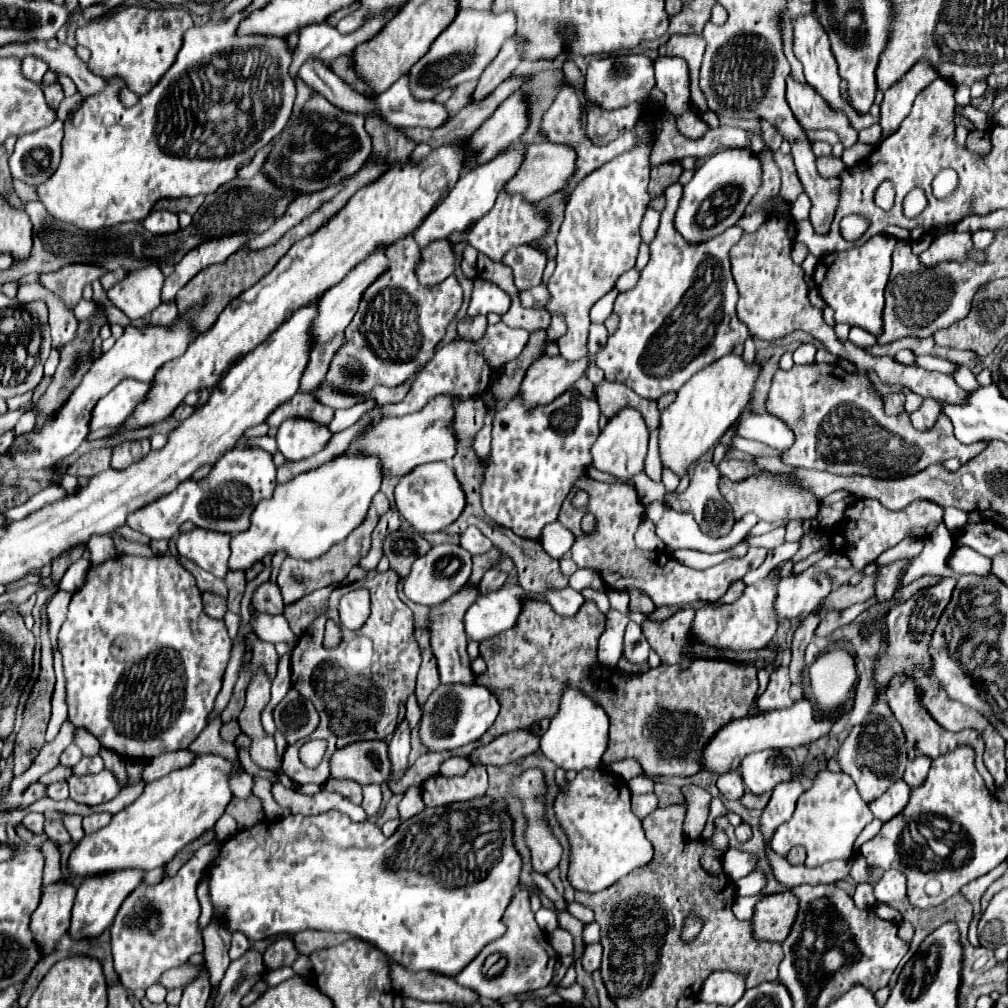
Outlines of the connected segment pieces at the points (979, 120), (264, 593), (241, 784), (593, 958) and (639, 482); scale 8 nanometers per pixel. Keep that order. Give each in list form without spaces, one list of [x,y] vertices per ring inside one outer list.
[[[956,105],[954,111],[969,119],[978,130],[984,131],[989,126],[990,115],[987,114],[986,116],[985,112],[975,109],[971,105],[967,105],[967,107],[959,107]]]
[[[271,581],[263,583],[253,595],[253,605],[259,613],[269,613],[269,615],[283,613],[285,603],[283,603],[283,597],[279,595],[277,583],[271,583]]]
[[[231,773],[231,791],[239,799],[247,799],[251,795],[253,779],[247,773]]]
[[[589,943],[585,945],[585,953],[583,953],[583,969],[593,973],[595,969],[599,969],[601,963],[601,943]]]
[[[641,472],[633,477],[633,483],[643,505],[648,505],[656,500],[664,505],[666,511],[671,510],[670,506],[665,502],[666,490],[662,482],[654,482],[647,477],[645,472]]]

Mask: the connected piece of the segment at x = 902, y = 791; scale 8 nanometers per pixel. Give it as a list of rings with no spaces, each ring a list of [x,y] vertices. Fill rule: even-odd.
[[[899,779],[899,783],[893,783],[879,799],[869,803],[873,815],[879,817],[881,821],[889,821],[891,817],[895,817],[905,809],[909,801],[909,791],[911,791],[909,785],[903,779]]]

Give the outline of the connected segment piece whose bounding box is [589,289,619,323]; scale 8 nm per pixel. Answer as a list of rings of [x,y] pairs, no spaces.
[[[615,289],[615,291],[609,291],[607,295],[603,295],[597,303],[595,303],[595,307],[591,309],[591,323],[603,323],[609,315],[611,315],[611,311],[613,311],[613,301],[615,301],[615,297],[619,295],[619,291]]]

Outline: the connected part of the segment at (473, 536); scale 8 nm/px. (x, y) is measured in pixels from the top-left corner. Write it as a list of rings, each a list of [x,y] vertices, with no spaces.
[[[469,527],[461,535],[461,547],[467,549],[471,555],[481,555],[481,553],[487,553],[493,547],[493,543],[477,527]]]

